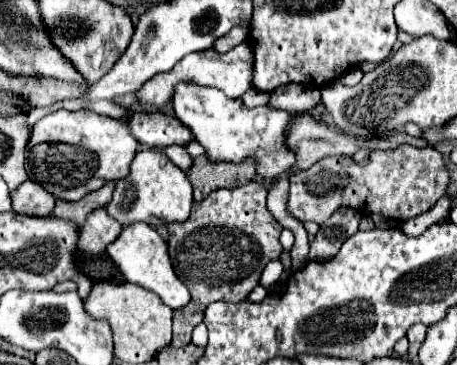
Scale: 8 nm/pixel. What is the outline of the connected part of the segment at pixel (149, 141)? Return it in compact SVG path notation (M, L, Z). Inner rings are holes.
M134 113L126 119L134 137L144 147L170 147L170 145L186 145L192 141L188 129L178 123L176 117L168 117L164 113Z

